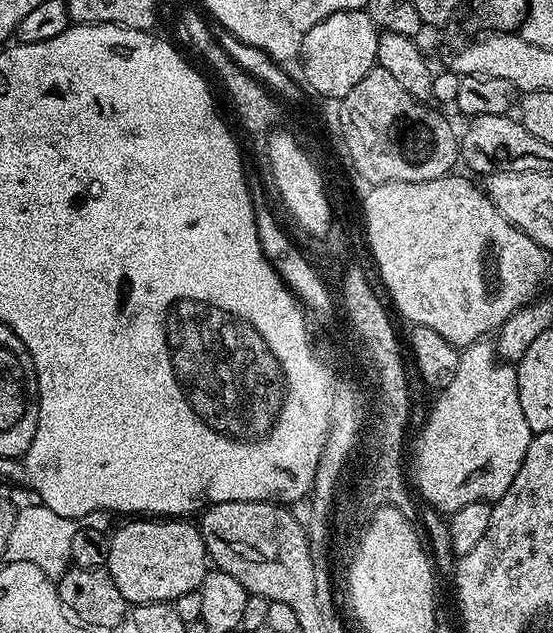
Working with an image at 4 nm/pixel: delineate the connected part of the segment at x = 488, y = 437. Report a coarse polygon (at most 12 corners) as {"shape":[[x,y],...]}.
{"shape":[[460,350],[415,447],[447,517],[494,504],[533,438],[515,367]]}

